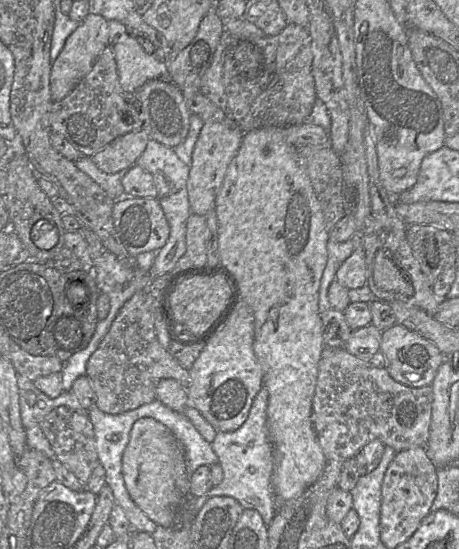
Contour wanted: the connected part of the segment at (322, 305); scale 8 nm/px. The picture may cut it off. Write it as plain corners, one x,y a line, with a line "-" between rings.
329,240
327,243
328,260
323,271
319,287
319,313
325,313
329,310
330,303
328,300
328,289
332,281
336,280
337,270
342,263
354,252
351,240
346,242
334,242

